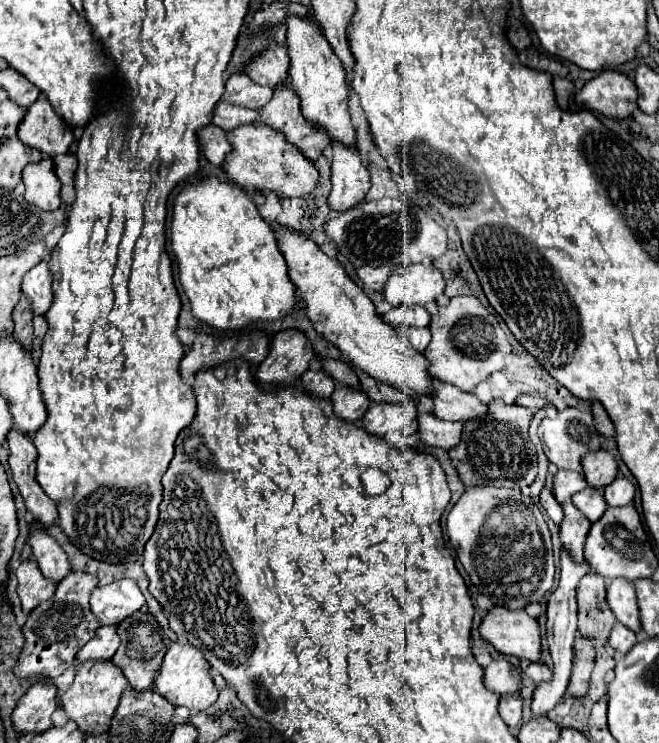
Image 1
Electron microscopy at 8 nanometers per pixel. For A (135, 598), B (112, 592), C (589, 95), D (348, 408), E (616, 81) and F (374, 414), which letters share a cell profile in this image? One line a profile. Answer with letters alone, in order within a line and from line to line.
A B
C E
D
F

